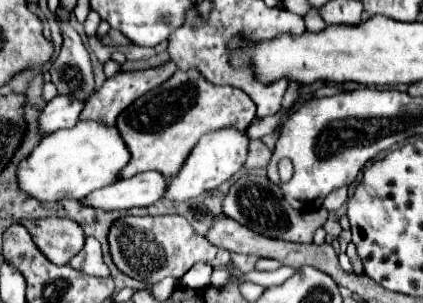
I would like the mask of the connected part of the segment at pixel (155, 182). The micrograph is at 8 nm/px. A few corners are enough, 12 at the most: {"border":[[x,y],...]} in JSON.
{"border":[[146,171],[92,191],[84,207],[126,211],[162,197],[166,177]]}

